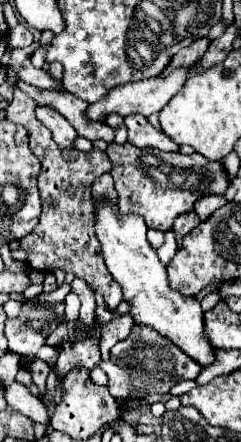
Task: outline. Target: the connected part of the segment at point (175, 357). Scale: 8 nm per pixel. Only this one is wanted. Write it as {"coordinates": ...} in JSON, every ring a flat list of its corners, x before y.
{"coordinates":[[135,324,131,334,111,348,109,360,99,362,99,368,109,378,109,392,113,394,113,398,125,402,151,394,167,394,177,382,195,380,201,372,201,366,189,360,187,354,181,352,173,342,157,334,151,326,143,324]]}

